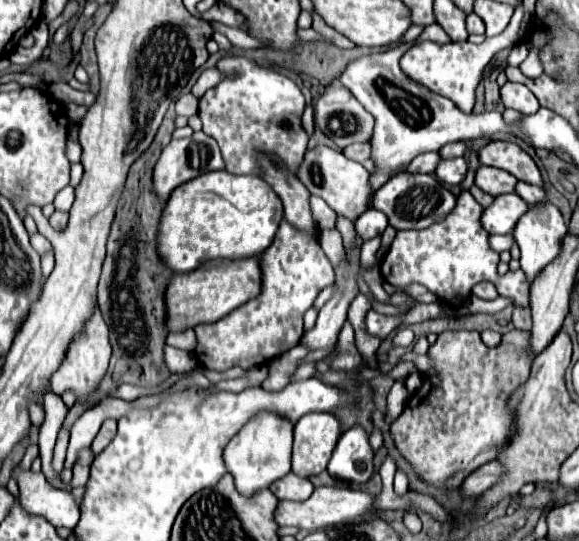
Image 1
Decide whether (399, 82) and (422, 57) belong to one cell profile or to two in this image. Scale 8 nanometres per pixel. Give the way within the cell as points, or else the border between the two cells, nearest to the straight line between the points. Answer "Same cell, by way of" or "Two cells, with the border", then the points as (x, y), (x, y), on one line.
Two cells, with the border (433, 41), (423, 41), (418, 45), (412, 46), (400, 60), (401, 71), (404, 71), (407, 77), (423, 86)

